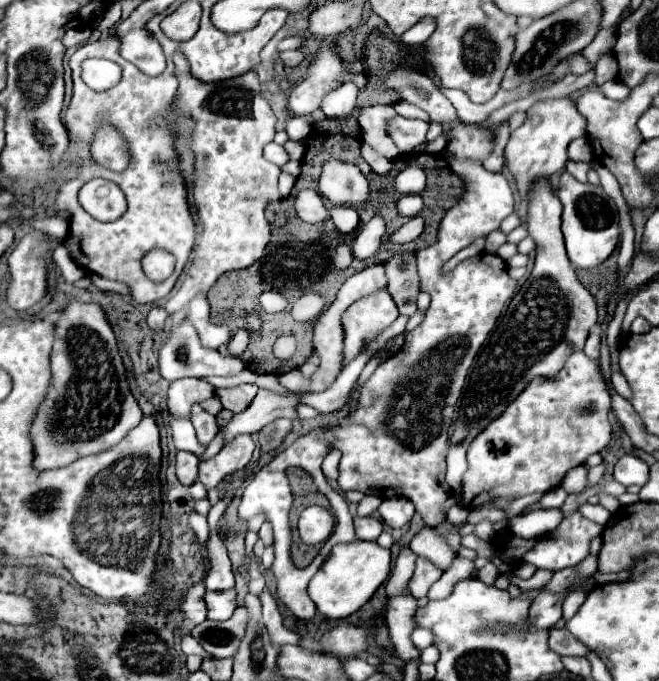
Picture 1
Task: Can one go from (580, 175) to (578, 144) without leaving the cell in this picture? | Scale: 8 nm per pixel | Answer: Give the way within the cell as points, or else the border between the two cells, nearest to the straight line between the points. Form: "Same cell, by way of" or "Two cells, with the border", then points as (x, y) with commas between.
Two cells, with the border (569, 160), (578, 162), (594, 161)

